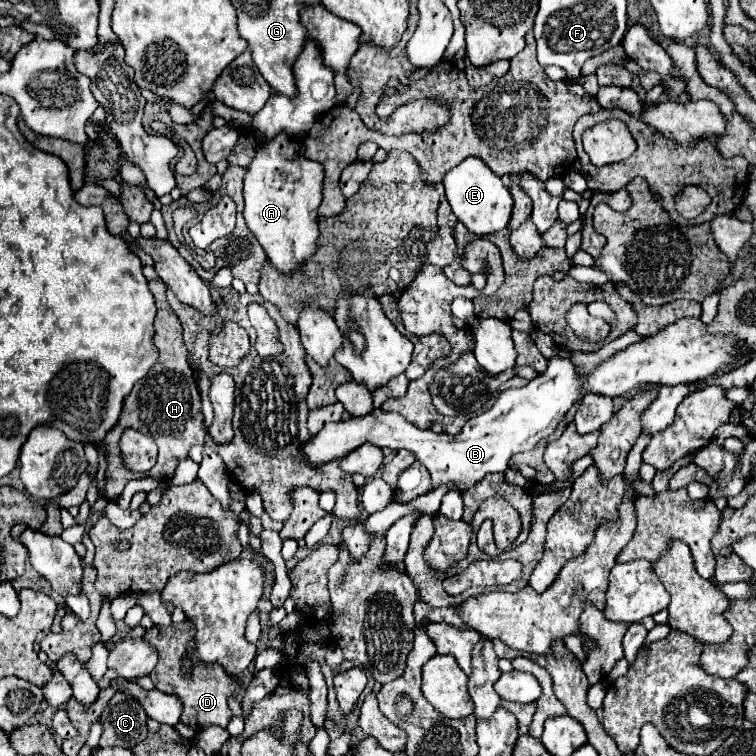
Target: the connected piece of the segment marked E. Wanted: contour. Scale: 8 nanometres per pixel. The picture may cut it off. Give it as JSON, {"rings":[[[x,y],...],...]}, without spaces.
{"rings":[[[462,160],[456,168],[452,168],[444,176],[442,182],[444,182],[446,198],[452,206],[452,212],[458,216],[460,222],[466,224],[470,232],[484,236],[508,226],[510,214],[512,214],[510,190],[504,186],[502,178],[496,176],[486,164],[480,164],[480,160]]]}

